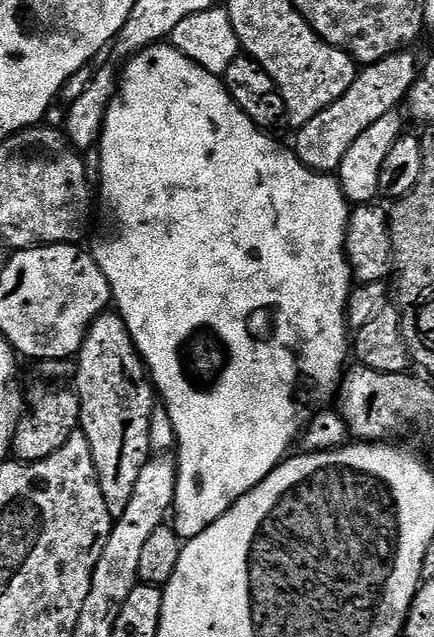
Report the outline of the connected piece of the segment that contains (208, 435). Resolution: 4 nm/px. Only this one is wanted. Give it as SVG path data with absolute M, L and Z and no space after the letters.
M172 43L152 44L142 52L134 52L124 64L125 69L119 72L117 91L105 115L99 145L101 196L117 223L117 233L99 241L91 248L91 255L107 278L112 303L145 362L160 403L164 404L167 414L171 414L171 426L175 426L177 489L172 511L175 516L177 512L177 521L172 521L171 527L182 541L186 541L203 534L203 530L223 518L243 494L259 486L271 470L278 468L290 455L289 447L298 443L307 422L326 407L340 389L347 371L345 359L351 356L351 329L345 318L349 293L355 287L353 271L345 259L345 227L349 225L351 205L332 175L312 172L302 164L296 151L289 149L288 152L273 141L276 139L270 133L256 128L225 89L224 79L179 54Z

